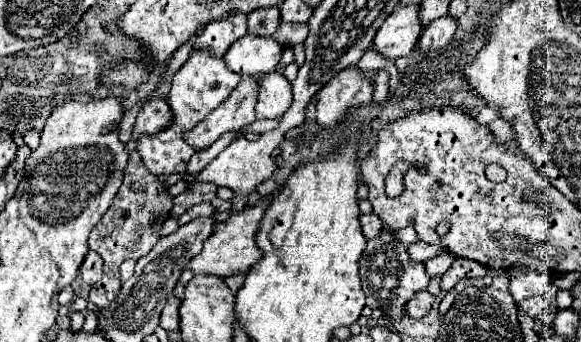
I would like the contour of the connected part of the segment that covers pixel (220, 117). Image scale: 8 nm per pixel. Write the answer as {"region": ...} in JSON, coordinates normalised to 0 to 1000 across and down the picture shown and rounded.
{"region":[[[448,222],[417,228],[417,240],[403,257],[403,275],[396,275],[396,287],[389,287],[341,368],[317,392],[320,421],[344,444],[365,427],[386,386],[406,386],[417,368],[434,363],[441,351],[437,298],[444,281],[444,228]]]}

